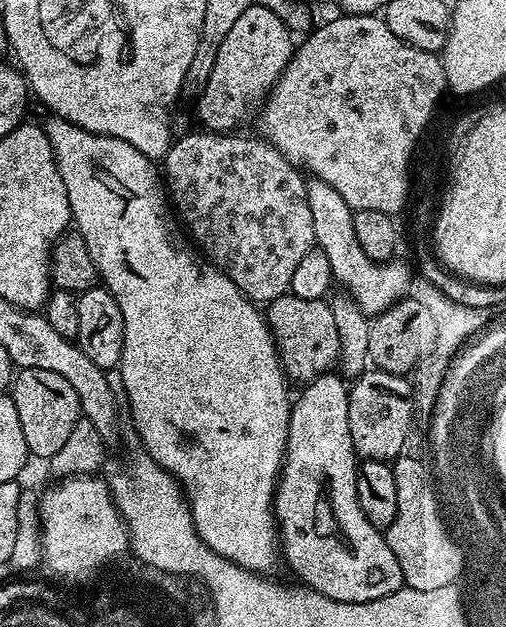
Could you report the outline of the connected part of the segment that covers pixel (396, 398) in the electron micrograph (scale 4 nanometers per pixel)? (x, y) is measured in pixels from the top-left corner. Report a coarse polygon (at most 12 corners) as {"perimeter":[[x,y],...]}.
{"perimeter":[[367,369],[347,405],[353,451],[389,463],[406,450],[406,376]]}

